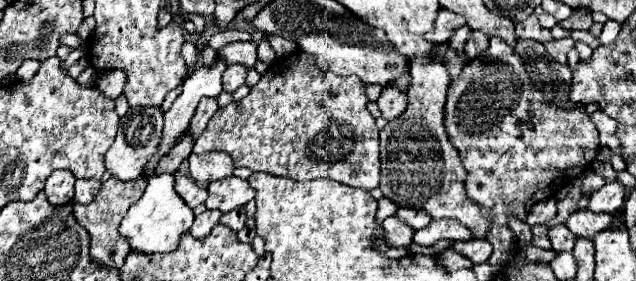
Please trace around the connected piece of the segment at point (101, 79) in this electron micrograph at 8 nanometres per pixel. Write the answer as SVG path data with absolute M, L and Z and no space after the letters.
M110 70L110 72L101 73L96 80L97 88L99 87L99 90L112 100L123 93L124 84L126 84L124 70Z

